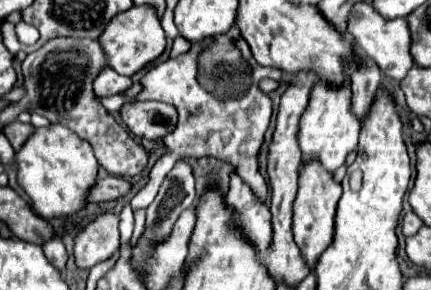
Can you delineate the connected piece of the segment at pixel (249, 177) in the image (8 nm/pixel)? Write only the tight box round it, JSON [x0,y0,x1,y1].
[132,27,282,207]

